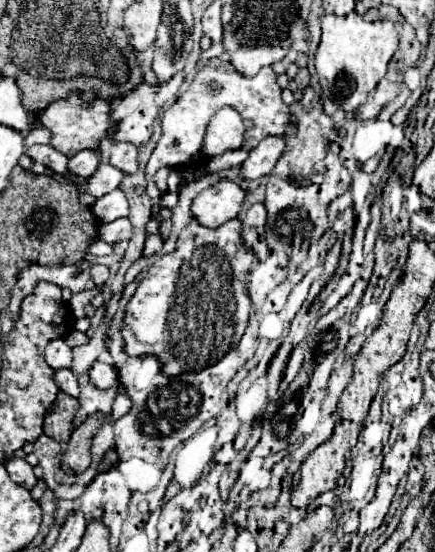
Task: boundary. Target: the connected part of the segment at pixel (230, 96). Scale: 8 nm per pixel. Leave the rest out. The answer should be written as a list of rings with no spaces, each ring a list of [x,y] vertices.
[[[209,59],[193,79],[191,87],[171,105],[161,119],[163,135],[147,163],[145,177],[147,177],[147,193],[153,199],[153,203],[159,201],[159,189],[153,181],[153,175],[161,167],[173,167],[179,169],[183,167],[189,159],[193,159],[203,143],[203,135],[207,129],[207,123],[211,117],[221,109],[221,107],[233,107],[241,117],[247,127],[245,131],[245,143],[243,149],[253,149],[257,143],[267,137],[267,135],[283,135],[285,125],[289,123],[289,107],[281,99],[281,87],[277,85],[277,75],[271,67],[263,67],[257,75],[245,77],[233,69],[229,61],[223,59]]]

